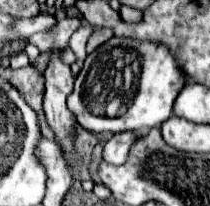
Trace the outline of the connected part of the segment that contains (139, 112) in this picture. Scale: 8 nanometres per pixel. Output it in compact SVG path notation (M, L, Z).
M112 37L84 61L68 99L78 123L92 133L148 131L172 115L172 105L186 85L186 73L166 43Z

